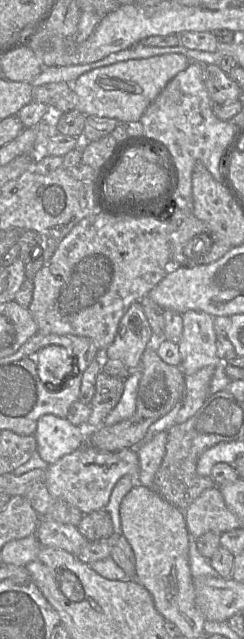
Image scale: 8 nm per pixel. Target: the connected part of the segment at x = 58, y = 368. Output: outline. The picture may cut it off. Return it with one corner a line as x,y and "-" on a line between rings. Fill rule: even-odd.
50,345
35,354
34,368
55,371
55,385
60,387
63,379
73,371
74,357
65,347

